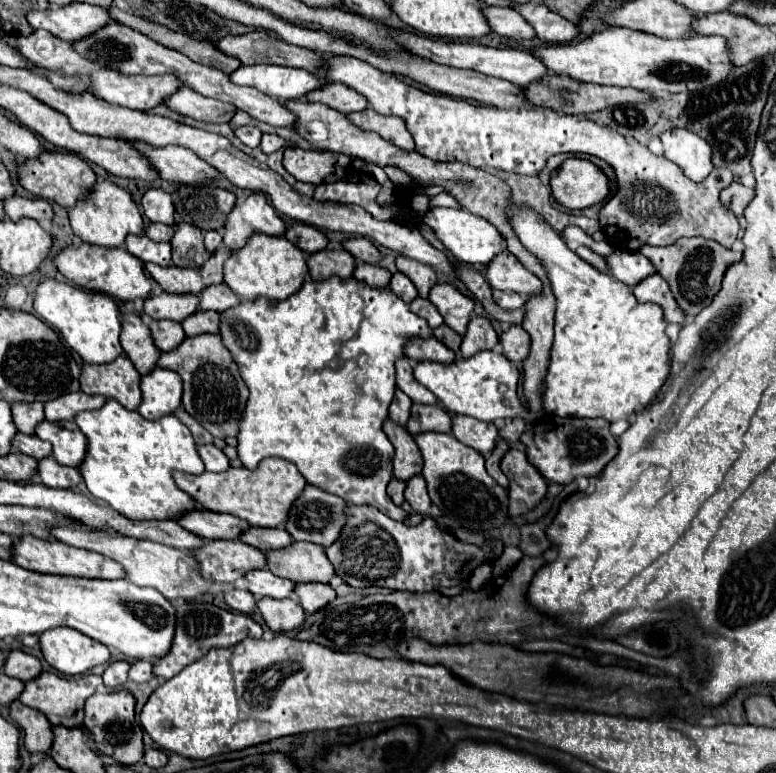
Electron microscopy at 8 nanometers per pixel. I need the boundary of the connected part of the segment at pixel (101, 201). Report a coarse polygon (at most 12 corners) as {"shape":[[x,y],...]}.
{"shape":[[107,179],[69,209],[77,237],[119,247],[143,231],[131,193]]}

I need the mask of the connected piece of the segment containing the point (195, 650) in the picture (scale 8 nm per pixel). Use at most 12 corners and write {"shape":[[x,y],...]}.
{"shape":[[205,601],[175,603],[165,681],[213,647],[259,639],[261,625]]}

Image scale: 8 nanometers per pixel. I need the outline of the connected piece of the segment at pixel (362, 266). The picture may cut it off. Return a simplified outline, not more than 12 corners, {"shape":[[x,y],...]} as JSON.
{"shape":[[357,263],[353,277],[369,287],[387,287],[391,273]]}

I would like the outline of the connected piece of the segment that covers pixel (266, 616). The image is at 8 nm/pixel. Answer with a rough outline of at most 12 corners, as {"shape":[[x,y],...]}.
{"shape":[[297,599],[257,601],[271,631],[293,631],[305,621]]}

